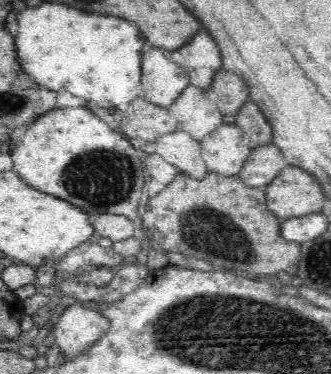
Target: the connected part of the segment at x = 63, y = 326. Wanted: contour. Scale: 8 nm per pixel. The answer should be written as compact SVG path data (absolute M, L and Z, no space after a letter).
M75 304L64 310L52 332L65 357L72 358L90 348L110 327L110 320L101 309L96 311Z

